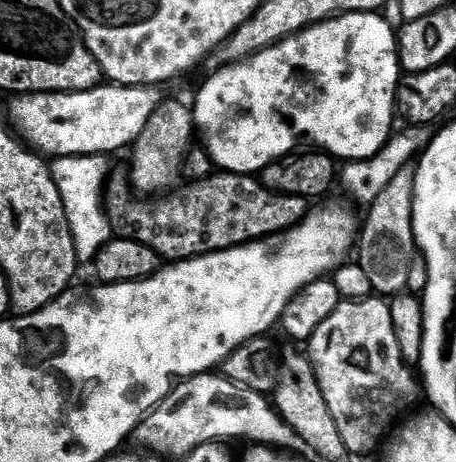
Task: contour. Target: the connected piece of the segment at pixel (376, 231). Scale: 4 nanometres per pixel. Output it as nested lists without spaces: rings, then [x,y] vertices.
[[[407,166],[403,168],[390,184],[382,190],[367,209],[366,218],[363,217],[359,237],[356,242],[356,261],[362,267],[368,280],[371,281],[377,295],[385,298],[395,297],[406,290],[408,282],[408,269],[411,258],[416,253],[416,243],[414,240],[414,184],[415,169]]]

